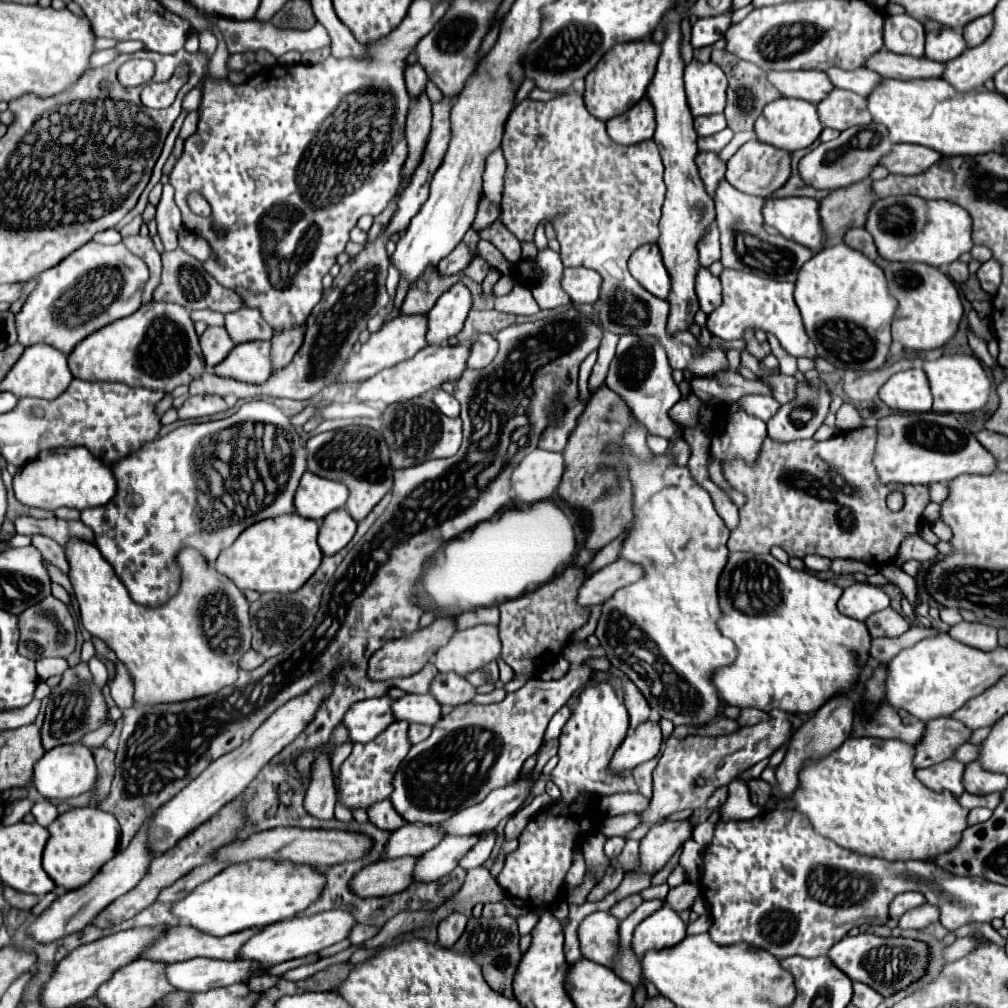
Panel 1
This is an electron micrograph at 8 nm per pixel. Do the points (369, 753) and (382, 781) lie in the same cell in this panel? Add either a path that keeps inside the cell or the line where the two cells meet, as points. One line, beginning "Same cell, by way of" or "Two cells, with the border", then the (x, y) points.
Same cell, by way of (379, 751), (379, 759), (382, 776)

